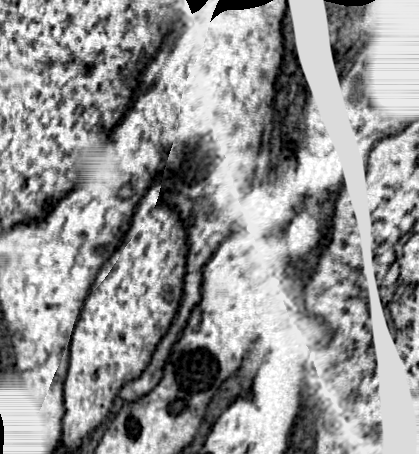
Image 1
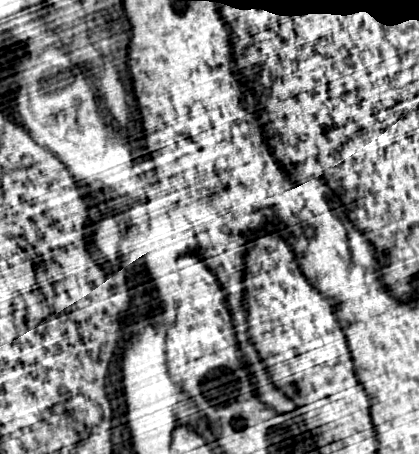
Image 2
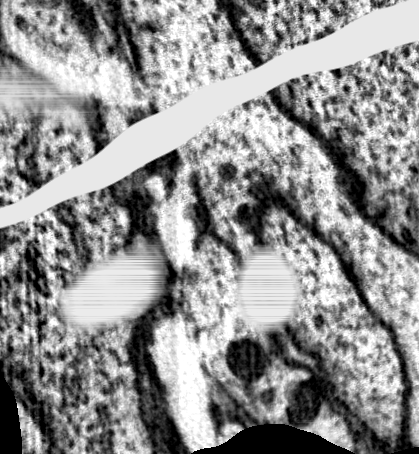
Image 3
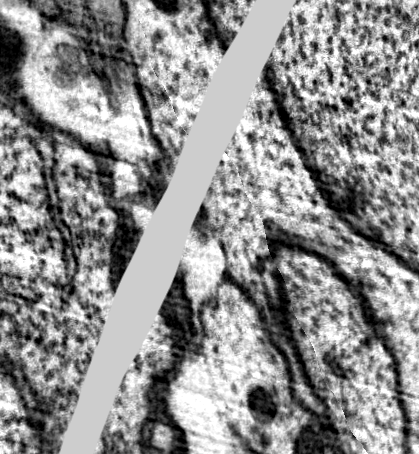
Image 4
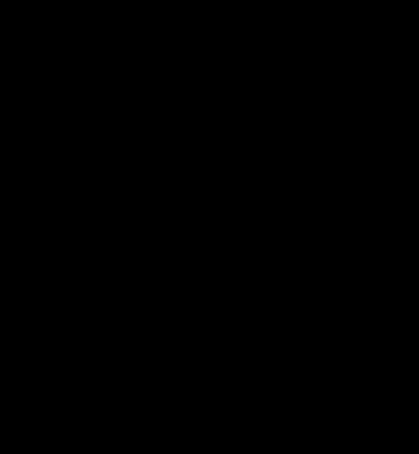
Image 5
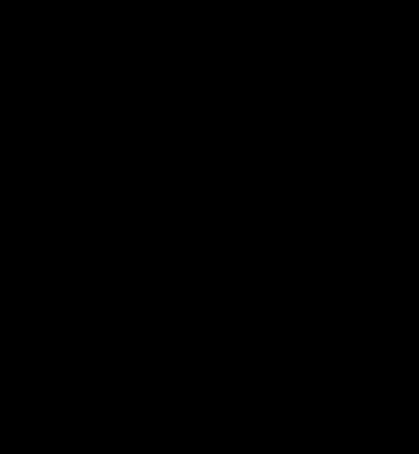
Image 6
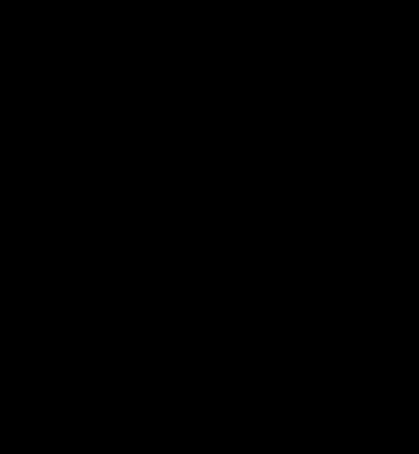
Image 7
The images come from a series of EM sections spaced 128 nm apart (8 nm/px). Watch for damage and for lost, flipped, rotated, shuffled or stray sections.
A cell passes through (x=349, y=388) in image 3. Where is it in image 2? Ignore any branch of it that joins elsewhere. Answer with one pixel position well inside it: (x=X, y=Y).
(x=294, y=327)

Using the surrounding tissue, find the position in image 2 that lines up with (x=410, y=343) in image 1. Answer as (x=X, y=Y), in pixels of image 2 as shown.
(x=38, y=342)

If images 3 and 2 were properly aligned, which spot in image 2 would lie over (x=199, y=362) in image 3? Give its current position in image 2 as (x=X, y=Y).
(x=175, y=394)

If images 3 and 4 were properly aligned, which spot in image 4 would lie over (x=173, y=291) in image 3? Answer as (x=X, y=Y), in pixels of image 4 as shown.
(x=188, y=326)

